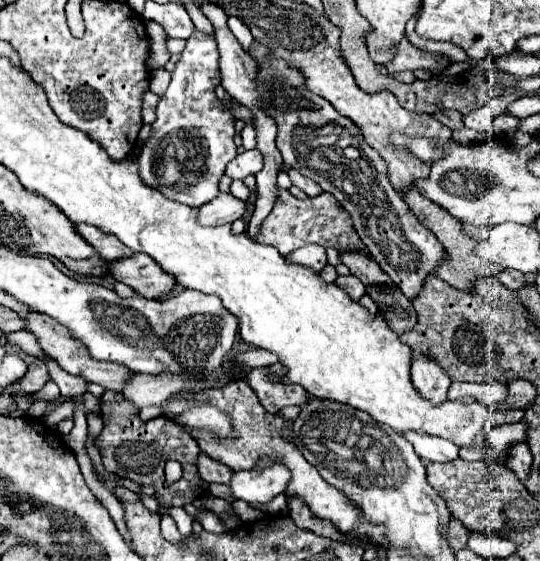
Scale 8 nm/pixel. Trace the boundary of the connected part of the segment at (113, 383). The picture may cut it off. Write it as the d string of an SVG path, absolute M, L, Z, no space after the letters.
M31 313L31 315L27 315L23 321L27 323L27 331L31 331L31 333L35 333L35 335L39 337L41 349L43 349L51 359L57 359L57 363L59 363L67 373L71 373L71 375L79 375L79 377L83 377L83 379L89 381L89 383L97 383L97 385L101 385L101 387L105 387L105 389L113 389L113 391L121 391L121 389L129 383L129 379L135 375L135 373L131 373L127 367L123 367L121 363L111 363L111 361L97 361L97 359L93 359L93 357L89 355L87 347L85 347L79 339L75 339L75 337L71 335L71 331L69 331L67 327L63 327L59 321L49 319L49 315Z

